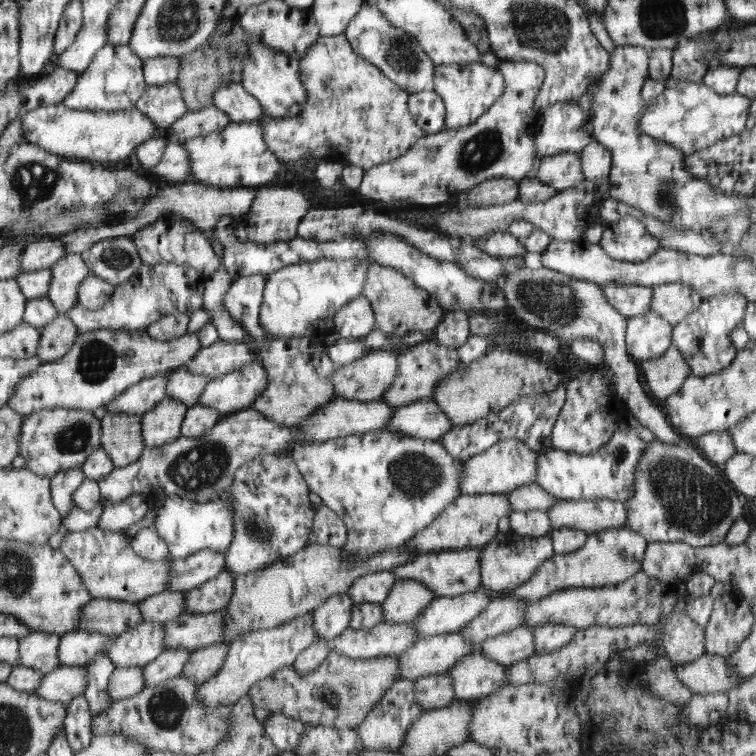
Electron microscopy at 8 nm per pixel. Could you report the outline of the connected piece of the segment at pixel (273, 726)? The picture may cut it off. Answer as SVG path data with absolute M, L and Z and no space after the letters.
M270 713L264 721L268 738L279 747L280 750L292 750L300 745L300 737L306 732L307 724L302 720L296 720L280 713Z

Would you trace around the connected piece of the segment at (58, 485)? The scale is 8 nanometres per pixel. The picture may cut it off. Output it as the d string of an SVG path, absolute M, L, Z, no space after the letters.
M81 467L60 471L51 476L51 498L54 500L55 508L61 513L61 522L71 510L74 510L72 497L84 480L86 475Z

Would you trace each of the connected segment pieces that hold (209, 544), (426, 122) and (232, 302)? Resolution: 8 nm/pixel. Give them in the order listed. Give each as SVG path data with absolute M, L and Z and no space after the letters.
M222 494L218 500L212 502L194 503L180 496L170 495L164 505L158 508L154 528L167 543L171 559L184 559L208 548L216 553L222 553L229 547L233 538L229 499L226 494Z
M433 89L410 93L410 111L426 134L434 134L445 129L445 105Z
M263 274L240 277L232 283L230 290L224 296L225 308L230 312L232 318L240 322L245 331L254 336L258 344L266 340L264 329L258 323L266 278L267 275Z

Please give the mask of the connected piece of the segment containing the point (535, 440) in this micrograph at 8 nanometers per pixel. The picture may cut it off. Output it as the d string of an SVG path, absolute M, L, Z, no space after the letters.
M559 384L550 393L539 393L531 399L520 397L520 400L516 400L514 404L508 405L499 413L489 414L471 425L453 426L451 432L444 434L444 438L440 439L439 442L455 458L460 458L460 460L464 461L488 450L490 446L497 443L497 437L499 439L518 439L528 448L532 448L532 450L536 450L539 453L546 452L553 448L551 442L552 429L555 428L566 398L567 388L562 384Z

